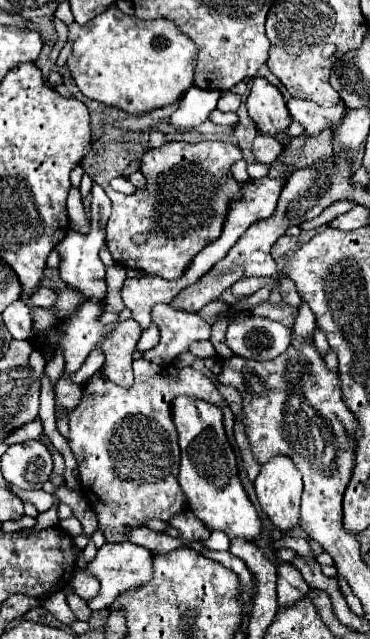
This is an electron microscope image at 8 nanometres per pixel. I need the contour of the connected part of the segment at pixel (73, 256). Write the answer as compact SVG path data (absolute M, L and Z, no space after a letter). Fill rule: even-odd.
M94 182L91 188L92 202L90 204L90 232L88 234L78 234L78 232L68 232L66 238L56 246L60 252L60 278L68 286L76 286L86 298L104 298L106 296L106 268L98 258L98 252L106 246L104 242L104 226L109 219L112 210L110 198L104 194L104 190Z

